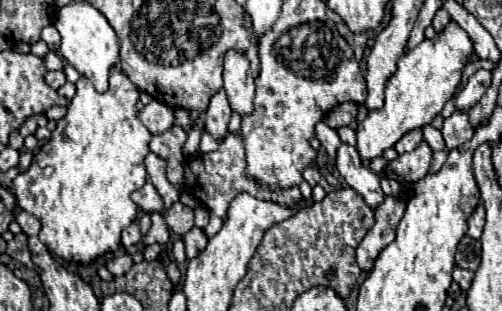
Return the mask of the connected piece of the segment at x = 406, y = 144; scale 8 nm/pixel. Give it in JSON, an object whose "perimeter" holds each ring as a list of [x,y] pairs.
{"perimeter":[[[411,130],[411,132],[407,132],[407,134],[395,144],[395,150],[397,150],[399,154],[405,154],[405,152],[415,150],[421,142],[423,142],[423,132],[421,132],[421,130]]]}

